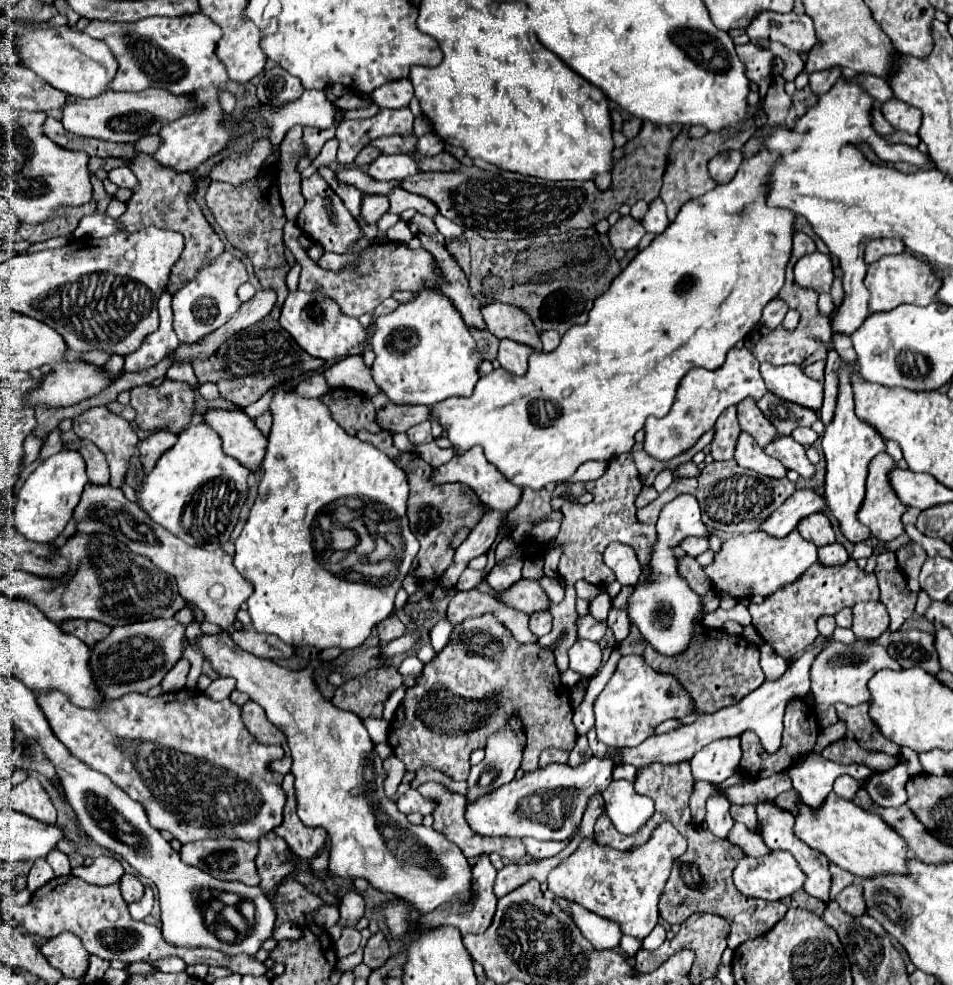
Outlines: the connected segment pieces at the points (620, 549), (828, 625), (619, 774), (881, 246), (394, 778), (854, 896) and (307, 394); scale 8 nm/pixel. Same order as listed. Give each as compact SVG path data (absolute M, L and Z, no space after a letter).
M609 544L609 548L603 552L605 564L615 572L617 582L623 586L637 584L641 576L641 566L637 560L637 554L627 544Z
M821 616L819 620L817 620L817 630L819 630L819 634L821 636L831 636L833 634L833 630L835 630L835 618L833 616Z
M617 766L613 770L613 780L629 780L629 782L635 782L635 768L633 766Z
M877 238L871 240L865 248L865 262L871 264L875 260L879 260L885 254L899 254L905 250L905 244L899 238Z
M389 756L389 758L383 758L383 768L385 768L385 774L387 774L387 778L385 778L385 784L383 784L383 788L385 788L385 794L389 796L389 798L397 798L395 796L395 792L397 792L397 786L401 784L401 778L405 776L405 764L401 764L401 760L397 760L397 756Z
M857 882L851 884L849 888L845 888L835 900L841 906L841 910L847 912L849 916L865 914L865 902L863 902L863 896L861 896L861 886Z
M315 374L315 378L309 376L307 380L299 382L299 384L293 388L293 392L295 392L297 396L303 396L303 398L319 398L319 396L323 396L325 392L329 392L329 386L327 386L327 382L325 382L325 378L323 378L321 374Z

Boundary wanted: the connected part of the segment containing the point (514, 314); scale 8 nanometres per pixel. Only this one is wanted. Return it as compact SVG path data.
M491 303L481 308L485 328L497 338L509 338L521 344L541 350L537 328L525 310L511 304Z

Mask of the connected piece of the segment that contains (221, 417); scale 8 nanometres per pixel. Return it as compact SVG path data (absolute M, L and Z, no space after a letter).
M209 408L203 412L205 424L209 424L223 442L223 452L241 460L249 470L257 470L265 456L267 438L255 428L253 420L239 408L217 410Z

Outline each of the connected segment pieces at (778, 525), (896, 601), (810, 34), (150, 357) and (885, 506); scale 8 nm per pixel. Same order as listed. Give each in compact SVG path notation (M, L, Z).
M811 488L795 490L795 494L789 496L789 500L785 500L785 504L781 504L781 508L777 508L769 516L769 520L761 524L761 530L767 532L769 536L783 538L787 532L797 528L801 518L821 512L823 506L825 506L825 498L819 496L815 490Z
M913 546L913 556L909 556L905 550L899 550L899 556L893 552L883 552L877 560L877 568L875 568L875 574L877 574L877 580L879 580L879 588L881 588L881 602L887 606L887 612L889 612L889 618L891 618L891 624L889 624L889 630L899 630L901 624L913 614L915 610L915 600L917 600L917 592L919 592L919 582L917 582L917 576L919 576L919 570L925 562L927 554L923 552L921 546Z
M759 12L745 32L749 38L765 38L769 42L777 40L797 54L809 52L817 44L813 20L807 14L799 16L795 12Z
M169 292L161 294L161 298L157 302L159 328L143 340L139 350L125 356L125 366L123 366L125 372L137 372L137 370L151 368L179 346L179 338L177 338L177 334L173 330L171 298L173 296Z
M887 452L877 454L871 464L869 464L869 474L867 474L867 490L865 490L865 500L857 512L857 520L861 524L865 524L871 530L871 536L881 540L881 542L889 542L895 540L897 536L901 536L905 532L903 524L901 524L901 516L907 510L907 506L897 498L897 494L893 492L889 480L887 480L887 472L895 466L893 458Z

